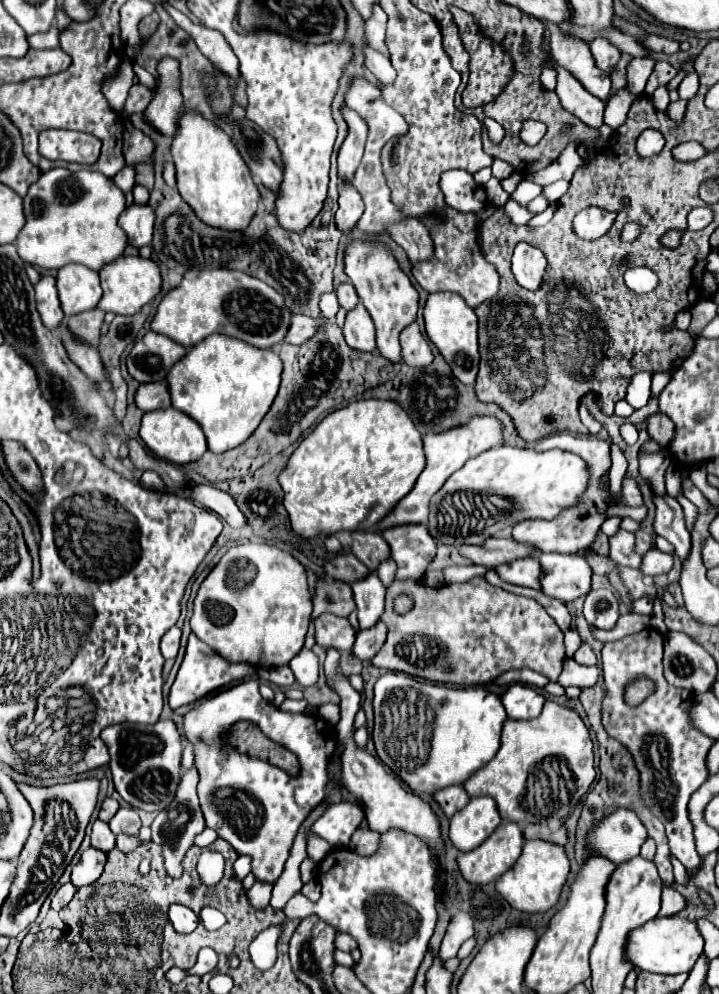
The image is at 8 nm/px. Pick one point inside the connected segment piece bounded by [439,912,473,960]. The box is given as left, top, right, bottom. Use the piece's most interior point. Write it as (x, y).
(461, 927)

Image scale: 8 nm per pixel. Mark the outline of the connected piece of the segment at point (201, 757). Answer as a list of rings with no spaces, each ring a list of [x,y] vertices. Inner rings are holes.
[[[249,678],[231,688],[217,692],[213,698],[203,700],[197,708],[187,712],[183,730],[185,730],[187,740],[195,744],[195,766],[199,768],[199,774],[201,774],[197,792],[199,792],[199,800],[203,806],[207,826],[215,828],[219,832],[219,836],[237,850],[237,854],[247,854],[253,858],[251,866],[253,866],[253,874],[257,876],[257,880],[275,882],[283,872],[283,866],[289,858],[289,852],[291,852],[291,846],[293,846],[299,826],[315,809],[315,806],[319,806],[325,798],[327,762],[337,748],[337,732],[335,732],[333,724],[329,724],[327,720],[323,720],[319,716],[299,716],[299,714],[279,710],[273,702],[263,700],[263,696],[259,694],[259,680]],[[237,720],[251,720],[271,740],[275,740],[287,748],[299,750],[301,774],[297,778],[293,778],[287,772],[283,772],[259,758],[249,758],[245,754],[239,754],[236,750],[228,750],[233,748],[225,744],[227,728]]]

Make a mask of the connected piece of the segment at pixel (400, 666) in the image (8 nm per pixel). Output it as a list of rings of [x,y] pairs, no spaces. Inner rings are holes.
[[[475,576],[461,584],[443,584],[439,588],[425,586],[423,578],[419,580],[395,580],[387,588],[385,596],[385,612],[381,614],[381,622],[387,626],[387,640],[381,650],[373,656],[373,666],[405,672],[409,676],[417,676],[437,684],[453,684],[453,686],[477,686],[489,684],[497,676],[517,668],[531,668],[549,676],[551,682],[557,680],[563,660],[563,632],[555,624],[555,620],[533,600],[527,596],[509,594],[497,586],[491,586],[485,576]],[[399,592],[411,592],[415,596],[415,608],[407,612],[407,616],[395,616],[391,604]]]

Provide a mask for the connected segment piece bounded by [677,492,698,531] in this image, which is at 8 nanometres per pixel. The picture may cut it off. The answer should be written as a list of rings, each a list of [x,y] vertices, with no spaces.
[[[682,492],[677,497],[678,502],[681,504],[685,516],[686,527],[689,531],[692,530],[693,524],[697,518],[697,507],[690,502]]]

